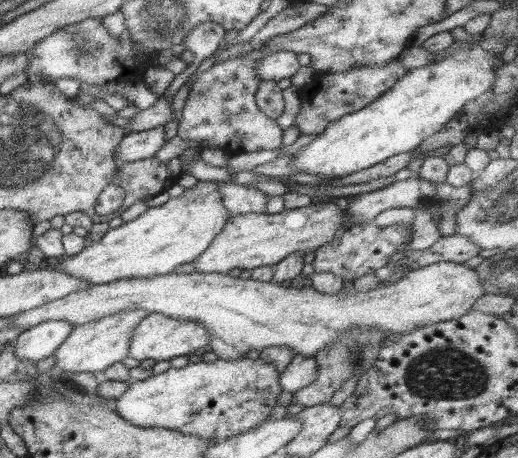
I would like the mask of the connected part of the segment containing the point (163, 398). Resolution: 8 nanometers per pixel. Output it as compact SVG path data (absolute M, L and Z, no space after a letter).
M218 359L214 363L188 363L182 369L171 367L169 371L152 375L143 381L130 382L128 391L114 400L115 411L129 424L141 428L164 428L178 431L182 435L196 435L200 439L226 439L245 433L262 424L279 405L278 400L283 392L278 383L279 373L264 359L247 359L224 361Z

